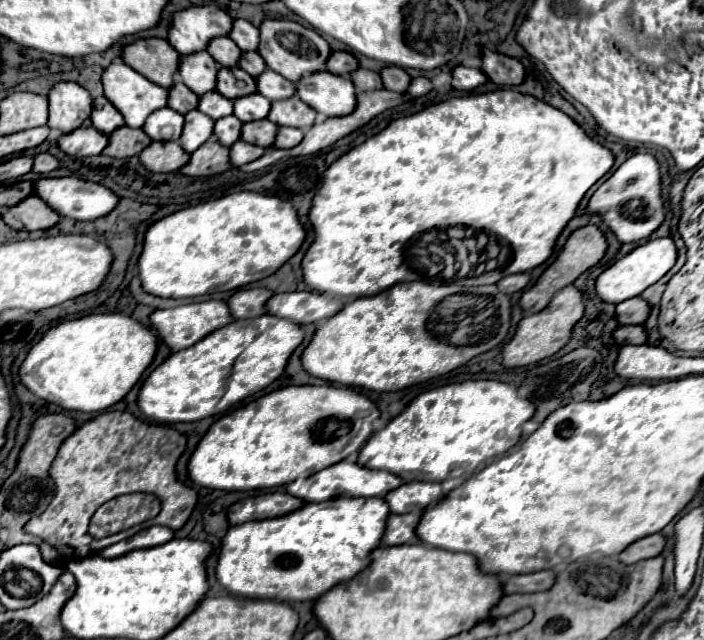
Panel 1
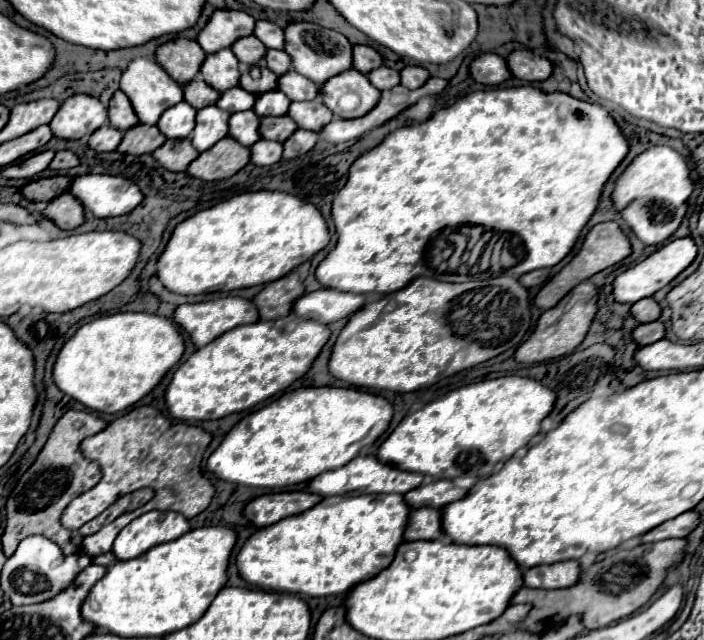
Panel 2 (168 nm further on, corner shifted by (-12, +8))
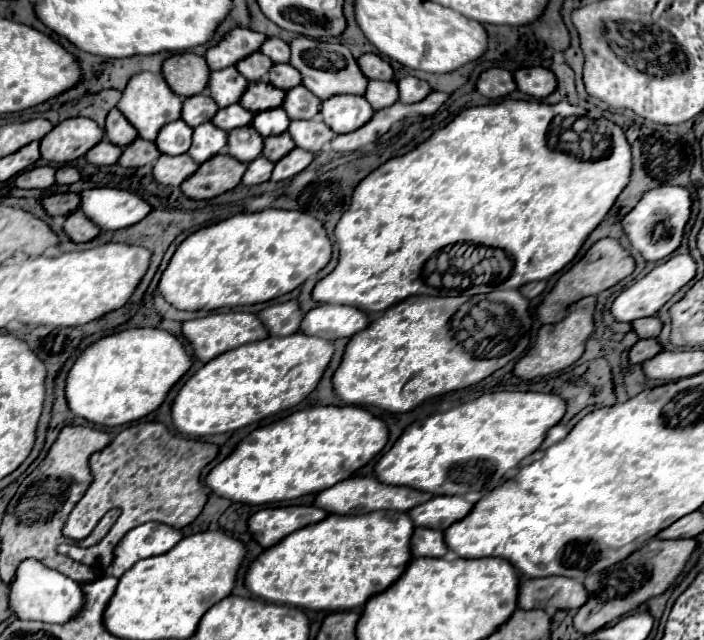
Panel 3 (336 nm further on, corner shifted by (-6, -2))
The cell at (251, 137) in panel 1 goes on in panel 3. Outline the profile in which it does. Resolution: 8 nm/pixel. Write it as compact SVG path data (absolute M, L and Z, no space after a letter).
M288 132L284 134L278 134L278 136L270 136L264 140L264 156L270 158L272 162L278 162L280 158L284 158L290 150L294 150L294 140L290 138Z

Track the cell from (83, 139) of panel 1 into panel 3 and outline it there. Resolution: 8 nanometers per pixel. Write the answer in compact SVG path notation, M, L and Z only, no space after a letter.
M102 140L98 146L94 146L90 150L90 154L86 154L86 160L90 164L96 164L96 166L110 166L110 164L118 162L120 154L122 154L120 146L114 146L112 142Z

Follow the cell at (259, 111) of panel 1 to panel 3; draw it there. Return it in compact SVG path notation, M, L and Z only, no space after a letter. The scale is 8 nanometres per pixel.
M278 108L278 110L264 110L264 112L256 114L254 116L254 122L252 122L252 126L264 138L286 132L288 130L288 124L290 124L290 120L286 118L286 112L282 108Z

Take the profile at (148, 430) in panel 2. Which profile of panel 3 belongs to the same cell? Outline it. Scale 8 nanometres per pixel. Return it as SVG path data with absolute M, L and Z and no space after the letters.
M140 422L126 430L122 430L112 444L104 450L90 456L90 468L94 474L94 482L86 490L84 498L70 512L64 534L74 540L86 538L100 518L112 510L120 508L122 514L112 526L112 530L94 546L80 548L74 544L58 546L58 554L66 554L68 558L104 570L114 560L114 548L124 538L124 534L144 522L162 522L174 528L188 526L204 508L206 492L200 490L200 472L202 468L218 456L218 446L202 440L176 438L168 432L168 428L160 422Z

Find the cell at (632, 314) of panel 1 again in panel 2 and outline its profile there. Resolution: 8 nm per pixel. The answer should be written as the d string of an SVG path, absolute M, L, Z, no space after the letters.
M644 298L644 300L638 300L636 304L632 304L632 316L644 324L644 322L654 322L660 318L660 304L654 300L654 298Z

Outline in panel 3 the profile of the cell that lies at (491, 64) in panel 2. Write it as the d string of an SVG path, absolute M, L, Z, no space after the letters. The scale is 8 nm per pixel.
M492 68L492 70L486 70L480 78L478 78L478 84L476 84L476 90L490 98L490 100L496 100L496 98L502 98L502 96L508 96L510 92L516 90L516 82L512 78L512 74L508 70L502 70L502 68Z

